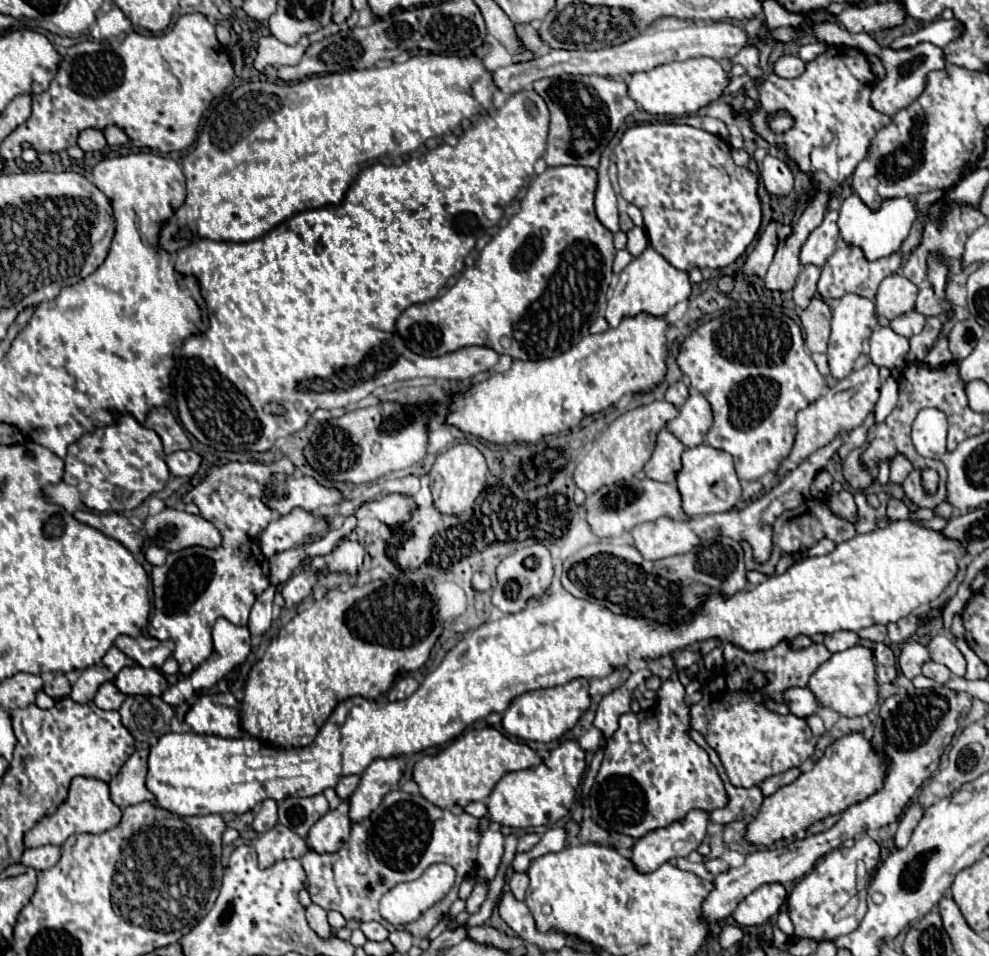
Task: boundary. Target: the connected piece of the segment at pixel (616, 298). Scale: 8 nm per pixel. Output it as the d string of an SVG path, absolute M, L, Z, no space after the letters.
M647 247L639 257L635 257L619 275L619 283L613 291L613 297L607 303L605 319L609 327L617 327L623 317L637 315L641 311L651 315L665 315L675 303L685 301L691 295L689 275L685 271L675 269L663 255Z

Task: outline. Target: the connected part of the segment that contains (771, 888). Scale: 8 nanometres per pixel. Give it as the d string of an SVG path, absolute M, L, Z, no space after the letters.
M769 883L747 895L735 909L733 917L739 925L761 925L779 913L787 899L787 889L781 883Z

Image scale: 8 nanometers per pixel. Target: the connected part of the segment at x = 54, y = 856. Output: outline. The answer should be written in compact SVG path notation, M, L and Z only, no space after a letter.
M43 845L43 847L35 847L35 849L25 849L21 853L19 863L33 867L35 871L43 871L53 867L61 857L61 847L59 845Z

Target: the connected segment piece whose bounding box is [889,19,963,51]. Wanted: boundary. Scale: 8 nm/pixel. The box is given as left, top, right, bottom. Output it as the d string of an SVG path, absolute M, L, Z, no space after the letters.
M935 19L931 23L927 23L925 27L921 27L919 31L911 33L911 35L903 35L903 37L897 37L889 47L893 47L895 51L899 51L901 47L915 47L917 43L933 43L937 47L945 47L947 43L951 43L953 39L957 39L963 31L963 25L955 19Z

